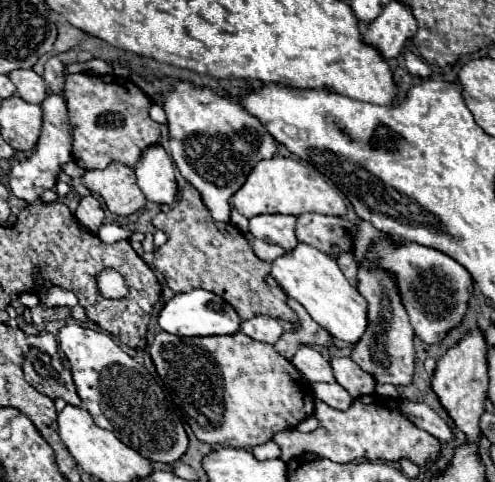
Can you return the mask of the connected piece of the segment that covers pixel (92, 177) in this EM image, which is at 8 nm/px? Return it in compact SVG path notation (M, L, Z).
M109 163L109 167L101 171L85 171L81 183L93 195L103 197L107 207L117 215L131 215L147 203L137 187L135 171L123 163Z

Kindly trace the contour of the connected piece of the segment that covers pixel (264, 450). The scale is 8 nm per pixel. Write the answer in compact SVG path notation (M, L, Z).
M267 441L267 443L263 443L263 445L257 445L257 447L253 447L251 451L253 451L253 455L255 455L257 459L261 459L261 461L265 461L265 459L279 459L279 457L281 457L281 449L279 449L277 443L273 443L273 441Z

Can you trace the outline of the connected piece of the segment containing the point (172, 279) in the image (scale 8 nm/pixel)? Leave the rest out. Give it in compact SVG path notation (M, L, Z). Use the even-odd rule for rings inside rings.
M187 183L177 203L163 207L153 217L153 225L155 229L169 233L169 241L155 249L153 265L163 273L167 285L175 293L201 287L223 297L237 311L237 315L241 315L243 321L263 313L287 323L297 323L297 313L287 305L287 297L281 287L271 287L265 283L271 265L261 261L249 249L245 235L235 225L223 223L221 227L217 221L213 221L201 201L199 191L193 185Z

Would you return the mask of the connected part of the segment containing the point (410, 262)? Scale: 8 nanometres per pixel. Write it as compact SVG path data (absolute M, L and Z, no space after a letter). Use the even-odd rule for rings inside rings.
M381 237L365 251L363 267L393 271L401 303L409 313L415 335L423 343L439 343L453 327L463 321L467 313L467 303L473 293L473 279L463 265L437 249L399 237Z

